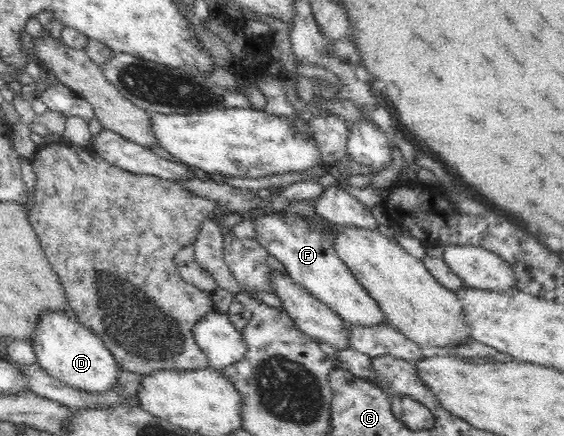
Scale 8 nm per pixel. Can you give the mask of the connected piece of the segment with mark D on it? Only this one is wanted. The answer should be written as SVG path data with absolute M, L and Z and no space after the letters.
M46 311L38 319L37 329L31 337L36 362L51 375L75 389L86 392L105 392L113 389L121 367L115 357L88 327L71 314L59 311Z

